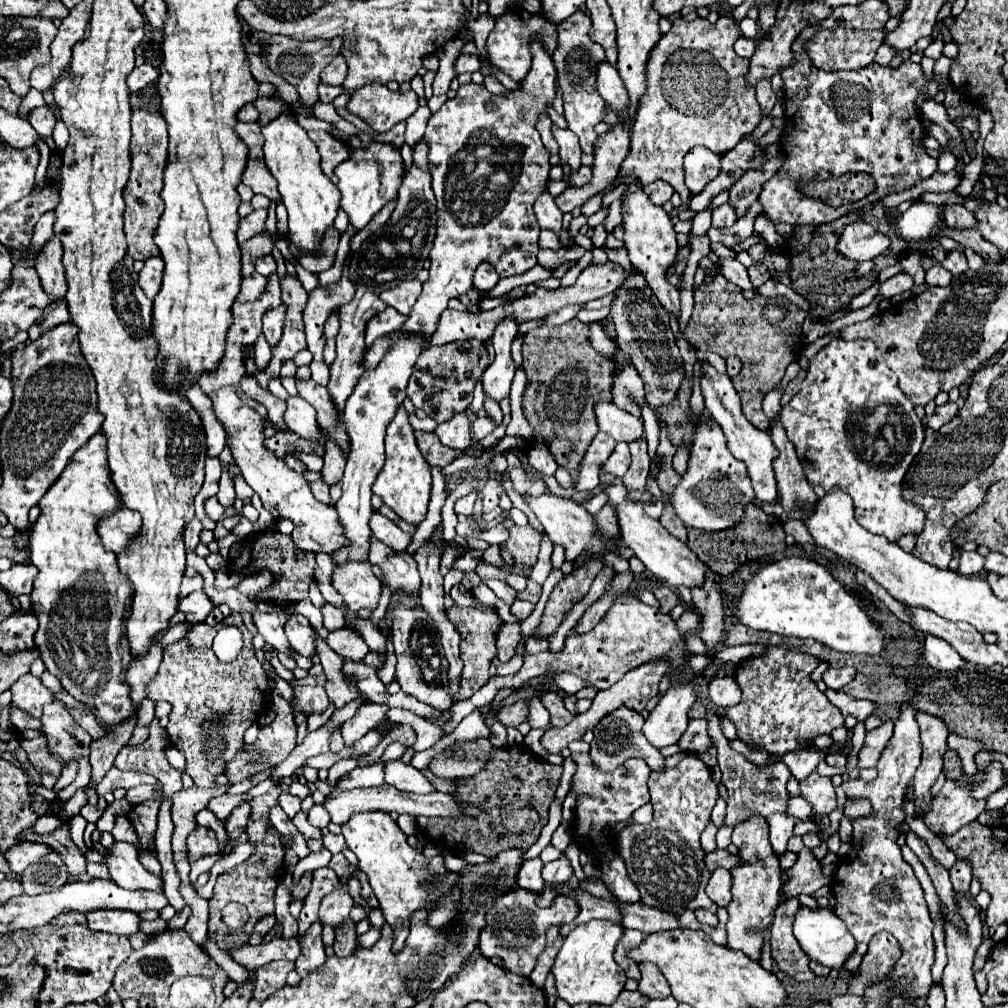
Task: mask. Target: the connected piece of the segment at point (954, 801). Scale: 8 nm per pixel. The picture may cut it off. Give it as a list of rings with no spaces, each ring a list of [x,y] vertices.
[[[947,779],[943,789],[933,799],[933,807],[925,815],[925,823],[935,835],[951,835],[963,825],[975,821],[979,813],[985,811],[985,805],[987,799],[975,801],[965,787],[957,787]]]

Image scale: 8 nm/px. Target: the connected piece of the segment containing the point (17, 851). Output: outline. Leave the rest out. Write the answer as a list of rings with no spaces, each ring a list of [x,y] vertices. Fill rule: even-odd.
[[[21,841],[17,847],[7,851],[5,859],[9,861],[9,865],[15,873],[21,873],[21,871],[25,871],[25,867],[37,863],[37,859],[41,859],[41,855],[45,855],[45,851],[53,851],[53,849],[47,843]]]

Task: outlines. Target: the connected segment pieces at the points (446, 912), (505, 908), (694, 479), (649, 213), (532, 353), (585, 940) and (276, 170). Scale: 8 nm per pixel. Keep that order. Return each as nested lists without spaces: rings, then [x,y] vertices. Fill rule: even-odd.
[[[377,811],[377,813],[351,815],[351,819],[343,825],[343,835],[349,849],[359,859],[359,869],[369,877],[369,885],[375,897],[379,899],[387,925],[395,933],[393,953],[399,953],[405,947],[409,927],[411,927],[411,915],[419,911],[421,907],[431,907],[427,915],[427,923],[433,929],[451,927],[451,921],[459,917],[459,911],[449,909],[439,899],[459,897],[457,879],[461,875],[455,871],[449,871],[441,855],[435,855],[429,859],[421,851],[413,849],[407,843],[407,835],[399,829],[399,825],[387,813]]]
[[[519,887],[517,891],[507,891],[505,895],[501,895],[501,899],[497,899],[493,907],[487,911],[485,915],[487,927],[481,931],[481,939],[479,939],[479,949],[487,959],[499,957],[503,959],[505,969],[523,977],[527,977],[535,969],[537,957],[545,949],[547,929],[553,925],[563,927],[579,915],[579,905],[571,897],[557,895],[557,899],[553,899],[549,907],[537,907],[537,895],[539,893],[535,891],[519,889]]]
[[[709,417],[701,419],[695,425],[687,471],[679,475],[679,483],[671,495],[671,507],[677,517],[685,525],[701,531],[725,531],[729,527],[737,527],[737,523],[745,519],[745,505],[753,501],[755,491],[749,473],[745,471],[745,463],[729,453],[721,427]]]
[[[633,183],[625,193],[623,193],[623,225],[625,225],[625,247],[629,251],[629,259],[635,265],[637,271],[643,273],[645,281],[661,301],[661,305],[675,315],[677,319],[681,317],[681,301],[679,301],[679,287],[671,285],[667,279],[667,271],[671,263],[677,257],[677,241],[675,241],[675,231],[673,225],[663,211],[663,207],[657,207],[649,203],[649,197],[641,191],[639,183]]]
[[[571,319],[565,325],[543,325],[525,335],[523,367],[527,371],[527,389],[523,395],[523,413],[533,429],[543,437],[549,453],[559,467],[565,467],[573,481],[581,471],[581,461],[597,435],[593,405],[611,399],[613,363],[597,353],[587,339],[587,325]]]
[[[591,919],[589,923],[577,925],[563,941],[563,947],[555,957],[555,965],[551,969],[557,981],[559,997],[563,997],[569,1005],[575,1003],[611,1005],[627,981],[625,971],[617,967],[617,963],[613,963],[613,953],[623,933],[625,929],[619,923],[607,919]]]
[[[285,103],[285,111],[263,125],[265,135],[265,163],[273,177],[279,183],[281,201],[289,213],[289,237],[291,241],[305,251],[317,251],[319,241],[333,219],[339,207],[339,189],[323,175],[319,167],[319,151],[317,145],[309,139],[307,131],[297,123],[297,115],[289,103]]]

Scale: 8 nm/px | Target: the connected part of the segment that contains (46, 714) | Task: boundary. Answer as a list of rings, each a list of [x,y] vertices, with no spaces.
[[[53,699],[51,705],[45,705],[41,723],[49,749],[57,759],[67,763],[71,759],[81,759],[89,755],[89,745],[93,739],[81,725],[77,725],[63,701]]]

